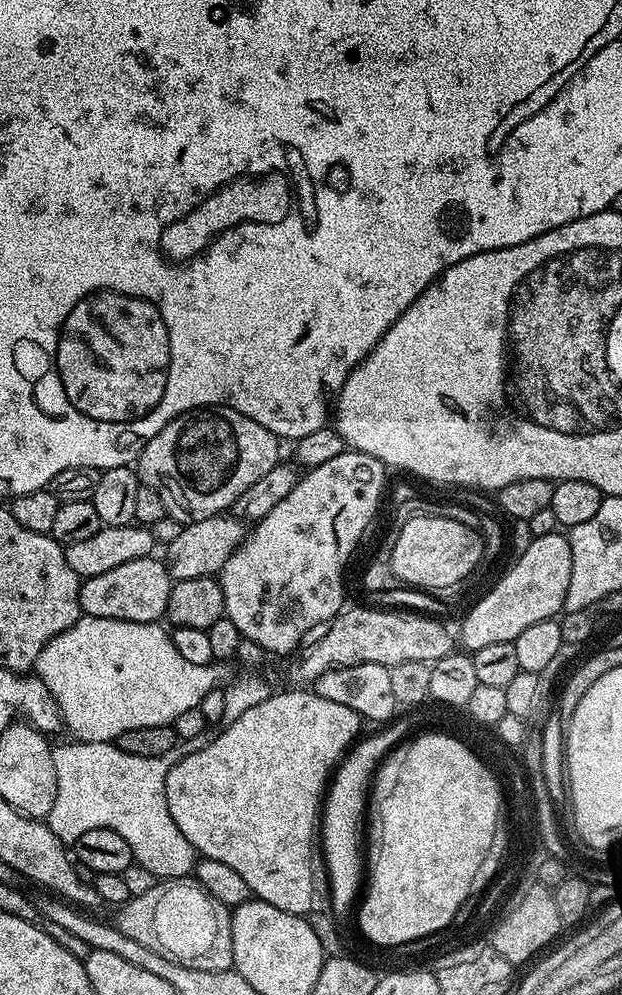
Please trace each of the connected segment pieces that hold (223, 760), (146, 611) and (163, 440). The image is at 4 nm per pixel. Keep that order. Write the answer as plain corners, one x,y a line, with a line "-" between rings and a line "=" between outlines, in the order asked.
314,690
277,691
239,715
232,725
223,725
202,750
181,755
181,760
169,767
164,793
170,818
201,857
226,862
230,870
237,872
255,899
304,916
316,900
312,843
318,840
322,801
334,769
361,735
360,724
362,717
350,706
330,702
330,698
322,698
=
155,555
134,558
134,562
114,566
114,570
106,570
106,574
87,577
80,586
81,613
94,618
157,623
167,613
174,581
168,573
167,563
163,559
156,559
=
209,406
195,408
174,418
154,438
143,441
138,452
138,479
145,488
154,490
162,498
166,516
183,525
202,522
211,516
219,516
231,509
232,503
240,497
258,478
270,474
270,470
281,459
281,441
266,426
258,426
250,418
238,414
233,408

